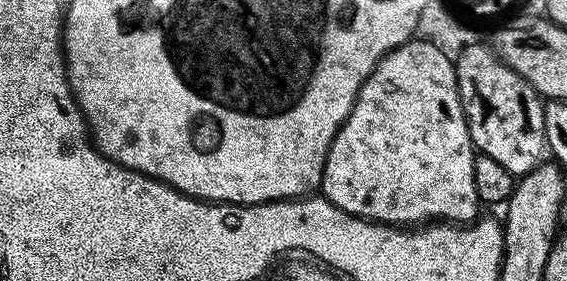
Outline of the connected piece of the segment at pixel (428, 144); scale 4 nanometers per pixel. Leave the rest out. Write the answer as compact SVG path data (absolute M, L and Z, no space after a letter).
M416 37L388 52L374 70L368 75L368 80L360 86L356 103L346 121L338 129L334 141L328 150L324 176L319 185L323 198L329 199L334 206L342 209L347 215L356 215L359 219L368 219L372 223L389 225L424 225L429 221L447 221L453 225L467 225L477 218L476 210L482 207L478 193L474 189L474 161L476 155L472 138L468 132L468 122L464 116L464 106L460 100L460 82L456 80L456 63L453 56L438 43L425 41Z

